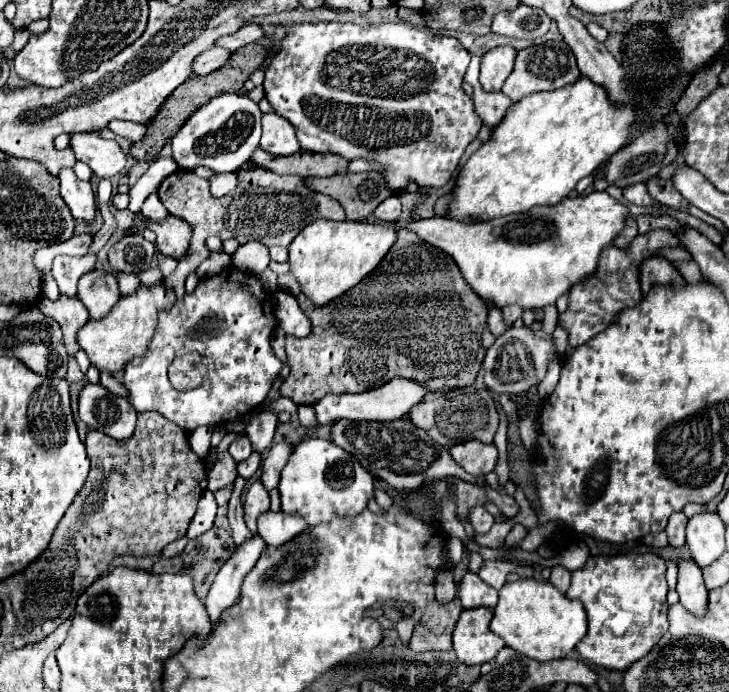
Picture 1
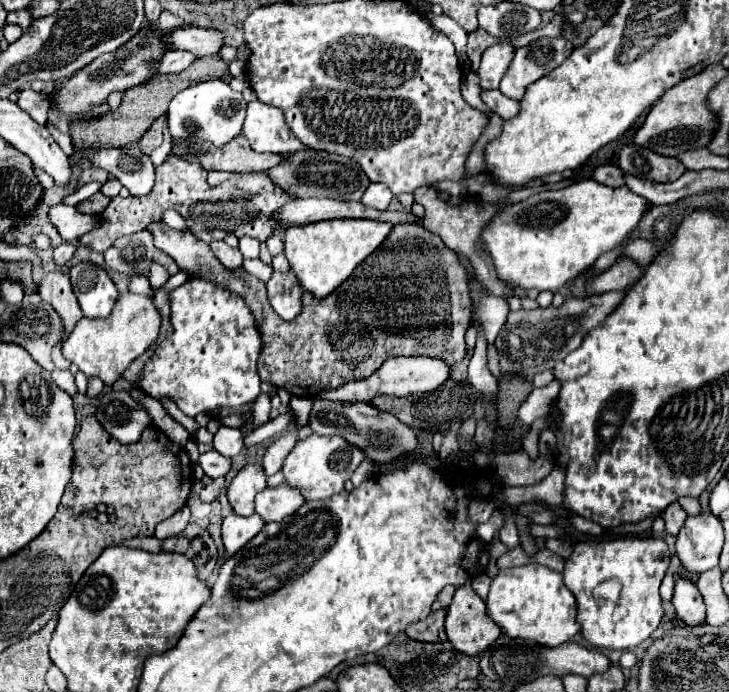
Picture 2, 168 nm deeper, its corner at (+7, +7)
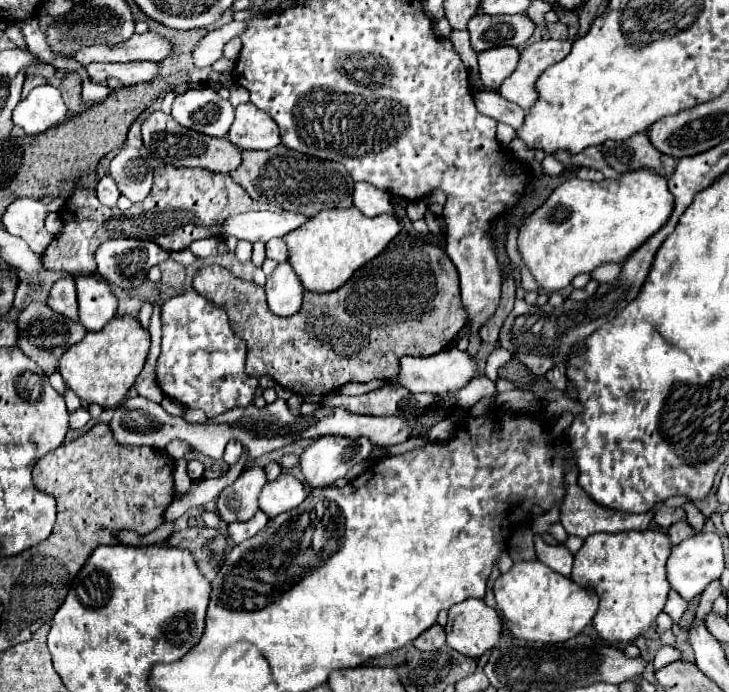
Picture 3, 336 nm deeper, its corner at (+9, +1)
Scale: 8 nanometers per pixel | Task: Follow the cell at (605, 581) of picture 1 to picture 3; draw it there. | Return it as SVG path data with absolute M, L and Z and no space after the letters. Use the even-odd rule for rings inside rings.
M661 530L591 534L575 554L571 580L593 588L599 594L599 610L593 628L607 644L631 644L653 626L667 602L667 558L671 552L669 536Z

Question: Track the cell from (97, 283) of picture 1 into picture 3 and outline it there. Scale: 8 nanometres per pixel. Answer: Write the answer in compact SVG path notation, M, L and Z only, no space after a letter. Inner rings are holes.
M91 274L87 278L75 278L79 300L79 322L85 330L101 330L117 312L117 298L111 286L103 278Z

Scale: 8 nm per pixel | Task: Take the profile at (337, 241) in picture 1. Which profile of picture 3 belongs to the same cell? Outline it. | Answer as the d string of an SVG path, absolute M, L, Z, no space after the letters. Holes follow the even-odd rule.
M353 208L347 210L323 210L307 220L303 226L285 234L283 240L289 248L289 264L299 274L303 288L309 292L337 290L351 274L365 262L375 258L401 230L393 214L379 214L375 218L365 216Z

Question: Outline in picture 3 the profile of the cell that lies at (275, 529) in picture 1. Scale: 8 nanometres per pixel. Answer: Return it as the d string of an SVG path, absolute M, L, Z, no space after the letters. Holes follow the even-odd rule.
M281 472L277 480L265 484L259 496L259 508L269 518L275 518L277 514L283 514L299 506L305 500L305 496L307 494L303 482L295 478L291 472Z

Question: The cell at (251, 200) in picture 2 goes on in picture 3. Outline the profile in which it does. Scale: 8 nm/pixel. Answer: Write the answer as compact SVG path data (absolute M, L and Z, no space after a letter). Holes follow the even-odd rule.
M159 166L155 168L151 194L125 212L119 208L101 206L101 202L95 198L95 190L77 190L59 212L65 228L45 250L43 264L51 270L65 270L73 276L91 274L95 272L95 250L113 236L151 240L169 252L185 250L193 240L221 236L219 222L251 210L253 204L255 202L251 196L239 184L235 184L229 174L209 174L209 170L199 168Z

